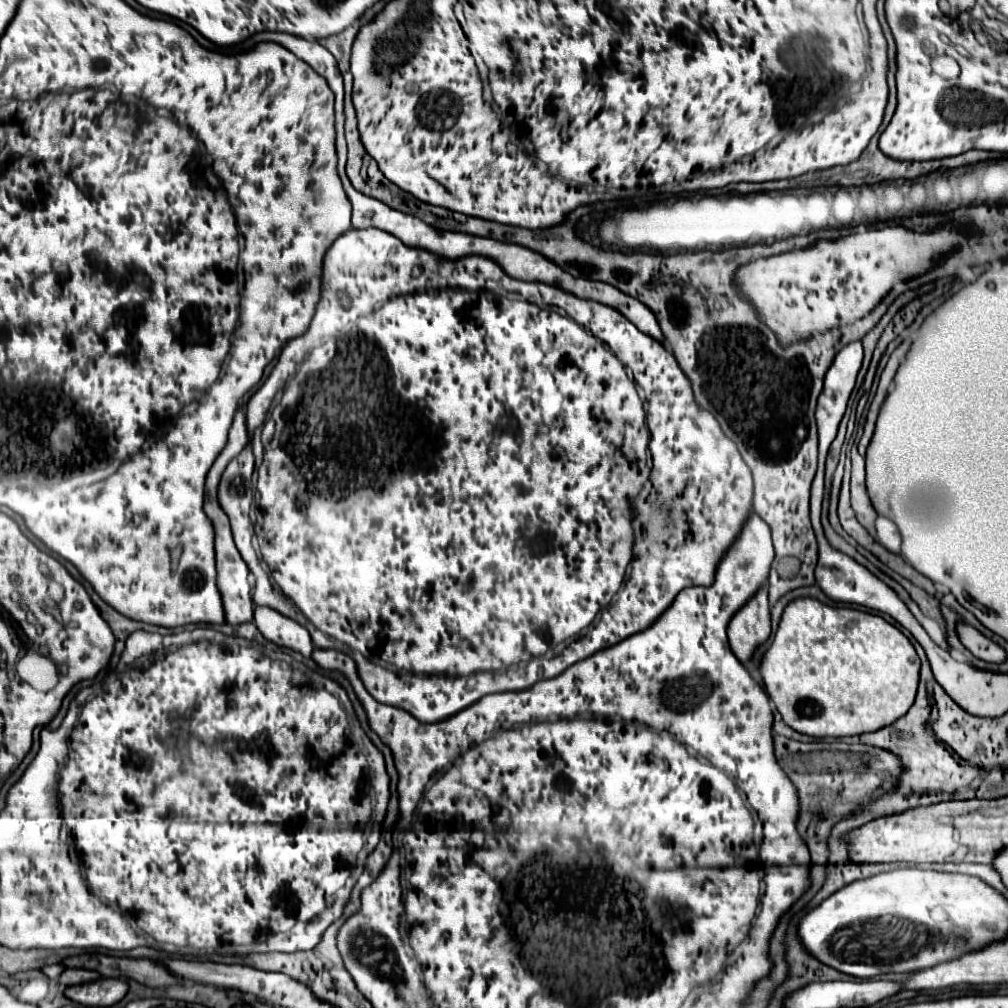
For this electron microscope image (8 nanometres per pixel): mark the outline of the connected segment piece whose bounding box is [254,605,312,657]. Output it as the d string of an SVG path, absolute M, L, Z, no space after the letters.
M254 607L254 623L260 629L260 633L282 647L290 647L304 657L310 657L312 653L312 639L310 633L290 617L282 617L280 611L274 611L270 607Z

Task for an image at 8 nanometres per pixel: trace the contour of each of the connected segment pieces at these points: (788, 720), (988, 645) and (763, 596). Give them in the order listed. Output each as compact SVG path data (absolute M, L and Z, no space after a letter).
M796 597L786 605L774 641L760 659L760 675L786 725L810 737L846 737L878 731L910 709L916 697L920 659L908 637L880 615L850 607L828 607L812 597Z
M958 621L956 623L956 633L958 633L962 645L974 657L978 657L982 661L988 661L988 663L996 663L996 665L1006 661L1006 651L998 643L994 643L992 639L984 637L976 627L968 625L966 621Z
M768 585L758 589L732 617L728 625L728 639L732 653L746 661L754 649L770 637L770 609L768 609Z

